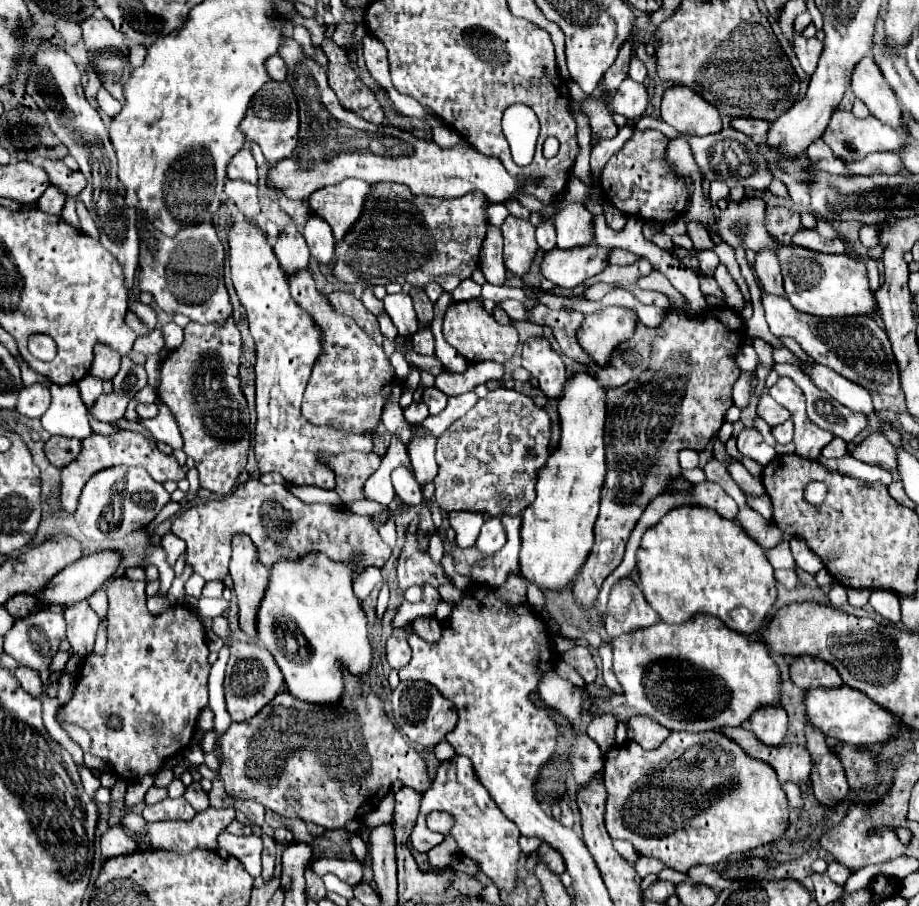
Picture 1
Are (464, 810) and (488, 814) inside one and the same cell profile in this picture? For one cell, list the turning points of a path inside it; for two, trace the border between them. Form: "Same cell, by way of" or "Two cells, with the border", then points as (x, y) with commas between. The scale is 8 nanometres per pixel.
Same cell, by way of (478, 814)

